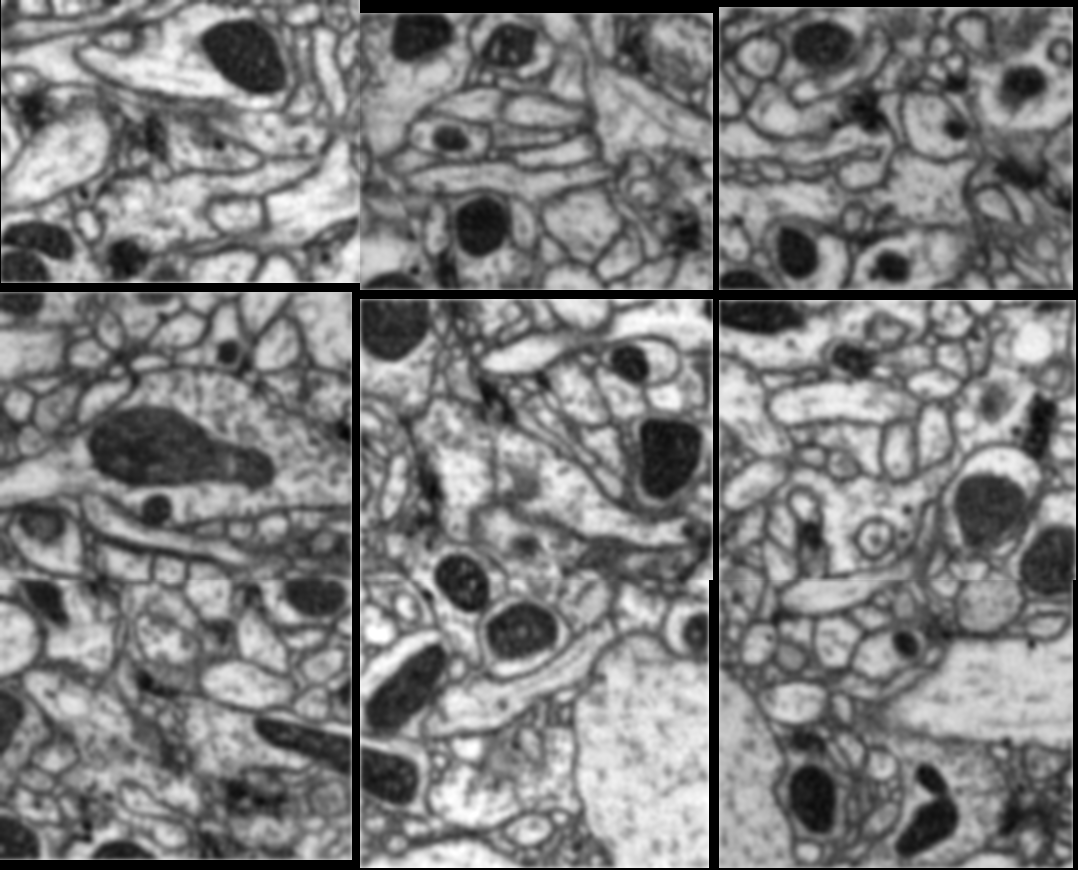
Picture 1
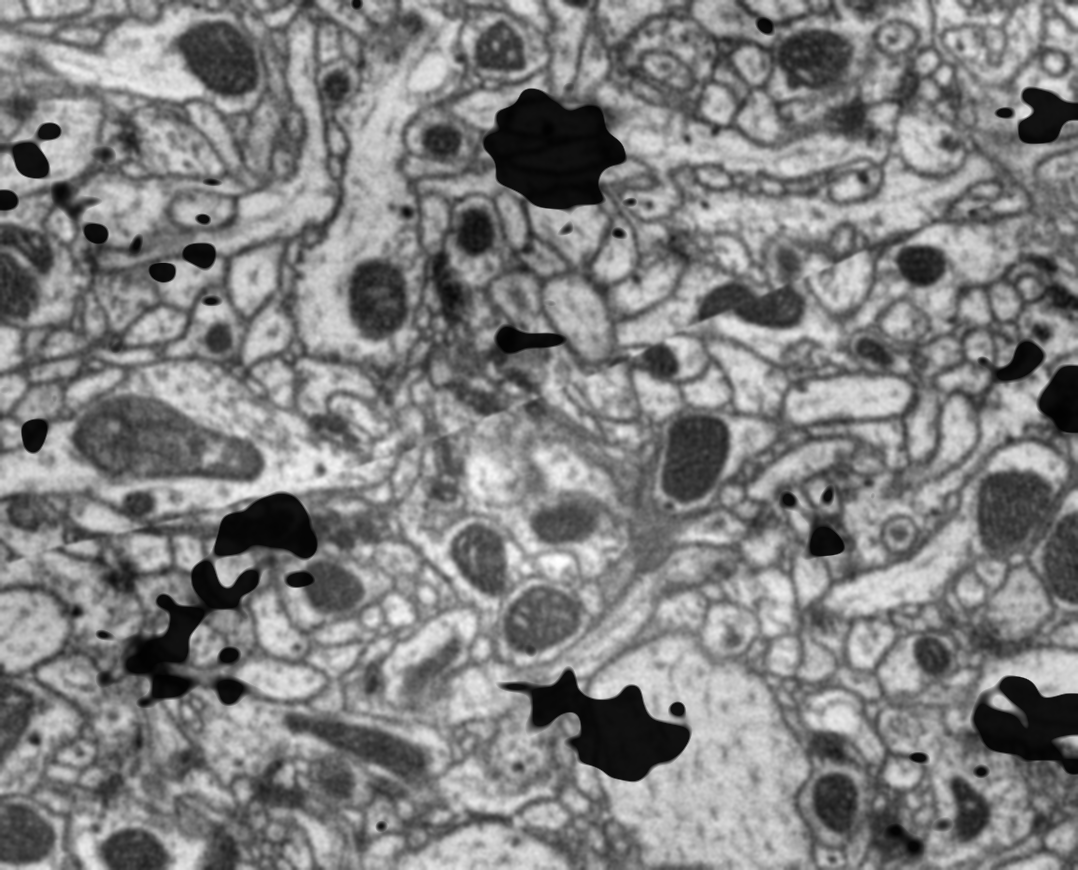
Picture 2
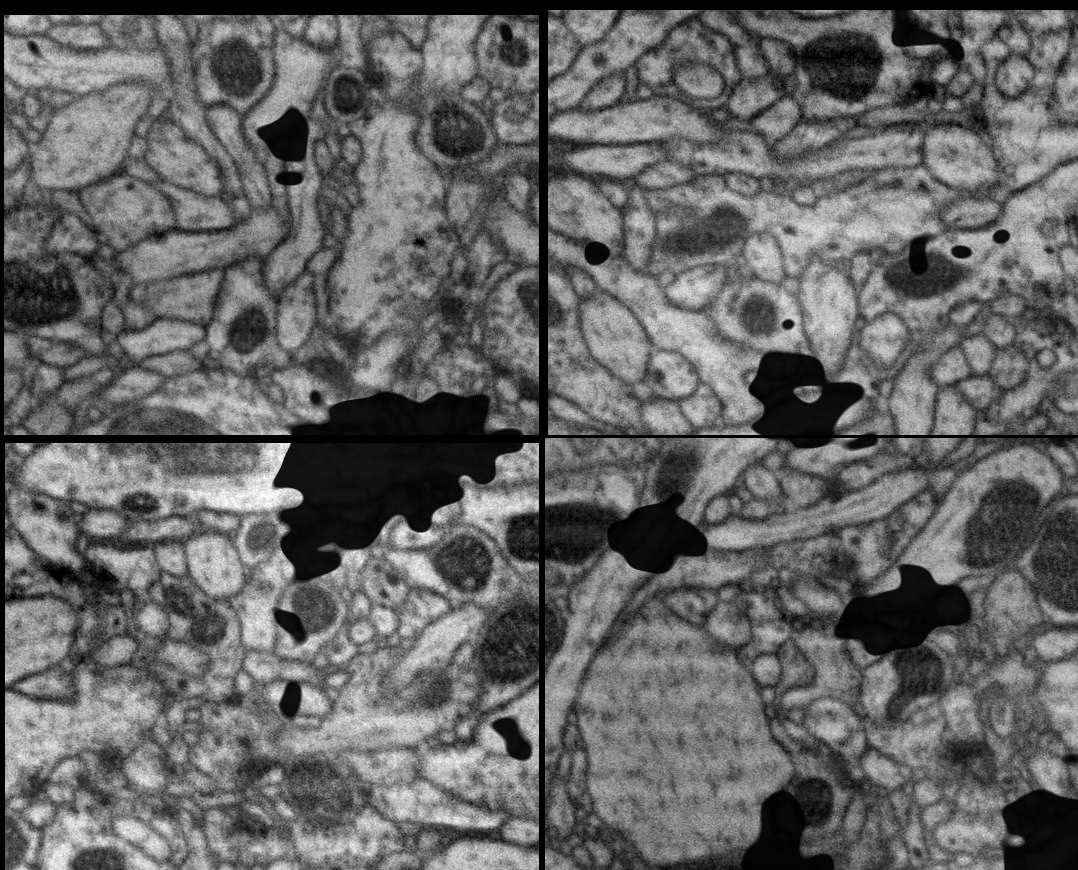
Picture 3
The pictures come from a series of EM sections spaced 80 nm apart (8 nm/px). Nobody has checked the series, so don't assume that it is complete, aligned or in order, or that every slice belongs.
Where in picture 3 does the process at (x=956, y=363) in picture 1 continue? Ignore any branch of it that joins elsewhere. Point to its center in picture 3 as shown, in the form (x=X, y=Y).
(x=979, y=352)

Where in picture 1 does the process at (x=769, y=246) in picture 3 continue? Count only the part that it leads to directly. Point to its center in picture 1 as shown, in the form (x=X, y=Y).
(x=730, y=241)

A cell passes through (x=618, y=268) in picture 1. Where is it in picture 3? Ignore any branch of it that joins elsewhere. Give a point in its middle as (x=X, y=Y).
(x=639, y=232)

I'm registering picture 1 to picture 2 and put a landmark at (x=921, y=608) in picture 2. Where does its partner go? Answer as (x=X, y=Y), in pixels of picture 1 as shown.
(x=894, y=599)

